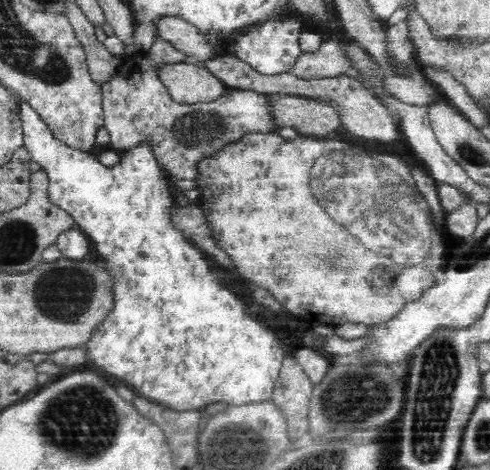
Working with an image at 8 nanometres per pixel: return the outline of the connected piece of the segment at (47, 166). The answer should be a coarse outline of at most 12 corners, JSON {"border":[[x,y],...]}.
{"border":[[21,103],[111,313],[82,346],[184,412],[272,401],[276,333],[170,224],[150,144],[102,165]]}

